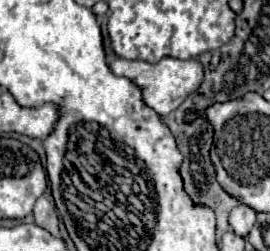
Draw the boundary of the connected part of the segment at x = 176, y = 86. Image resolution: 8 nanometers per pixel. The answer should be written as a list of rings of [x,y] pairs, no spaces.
[[[116,58],[114,62],[110,62],[110,70],[116,76],[124,76],[128,80],[132,80],[134,84],[138,84],[142,88],[142,96],[144,102],[154,108],[160,116],[168,116],[170,112],[174,112],[186,98],[188,94],[196,92],[198,86],[204,80],[204,66],[200,64],[198,58],[190,58],[190,60],[176,60],[176,58],[162,58],[160,62],[142,62],[142,60],[126,60],[126,58]]]

